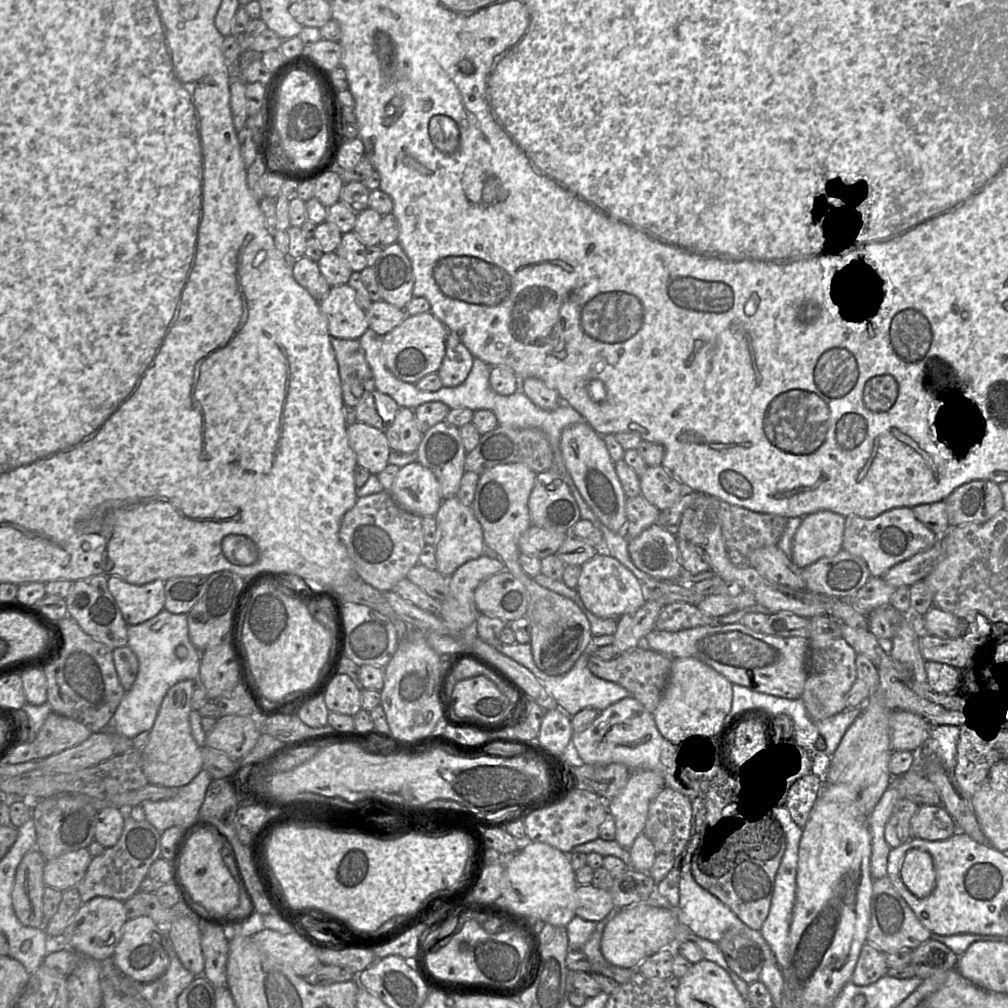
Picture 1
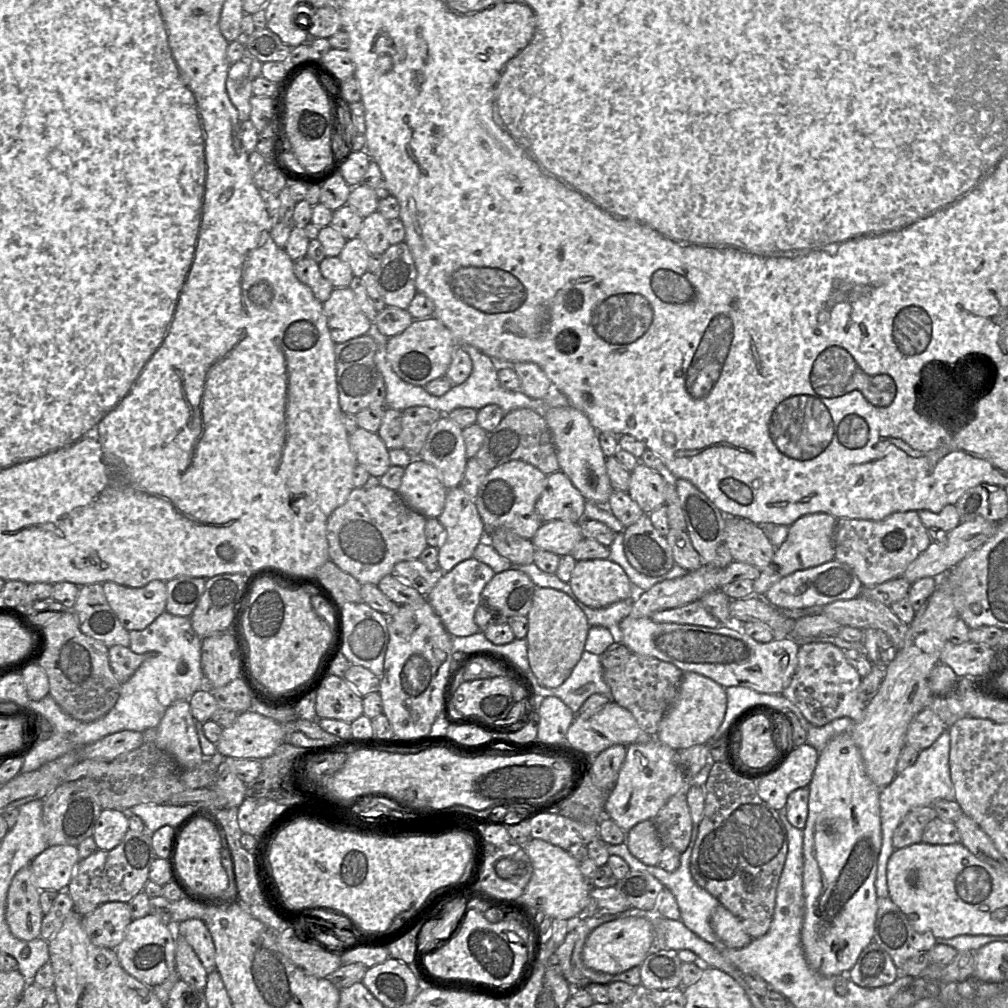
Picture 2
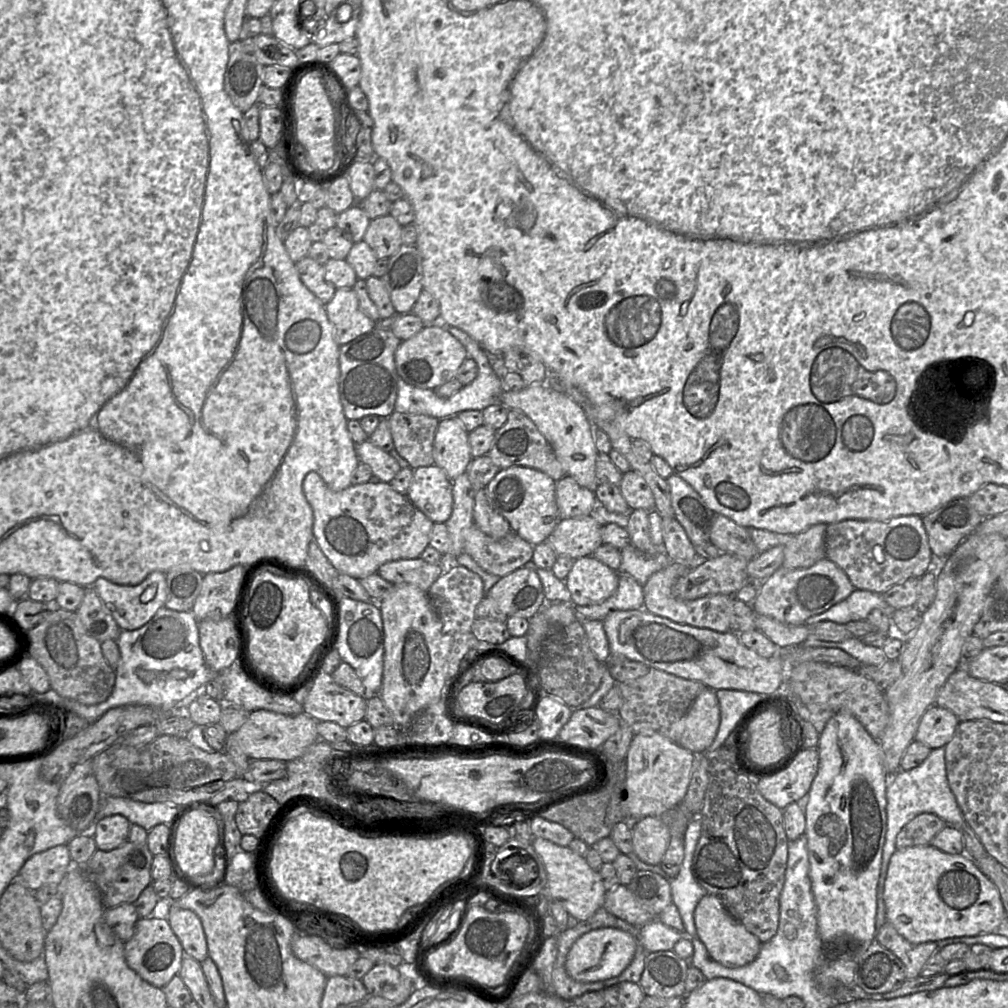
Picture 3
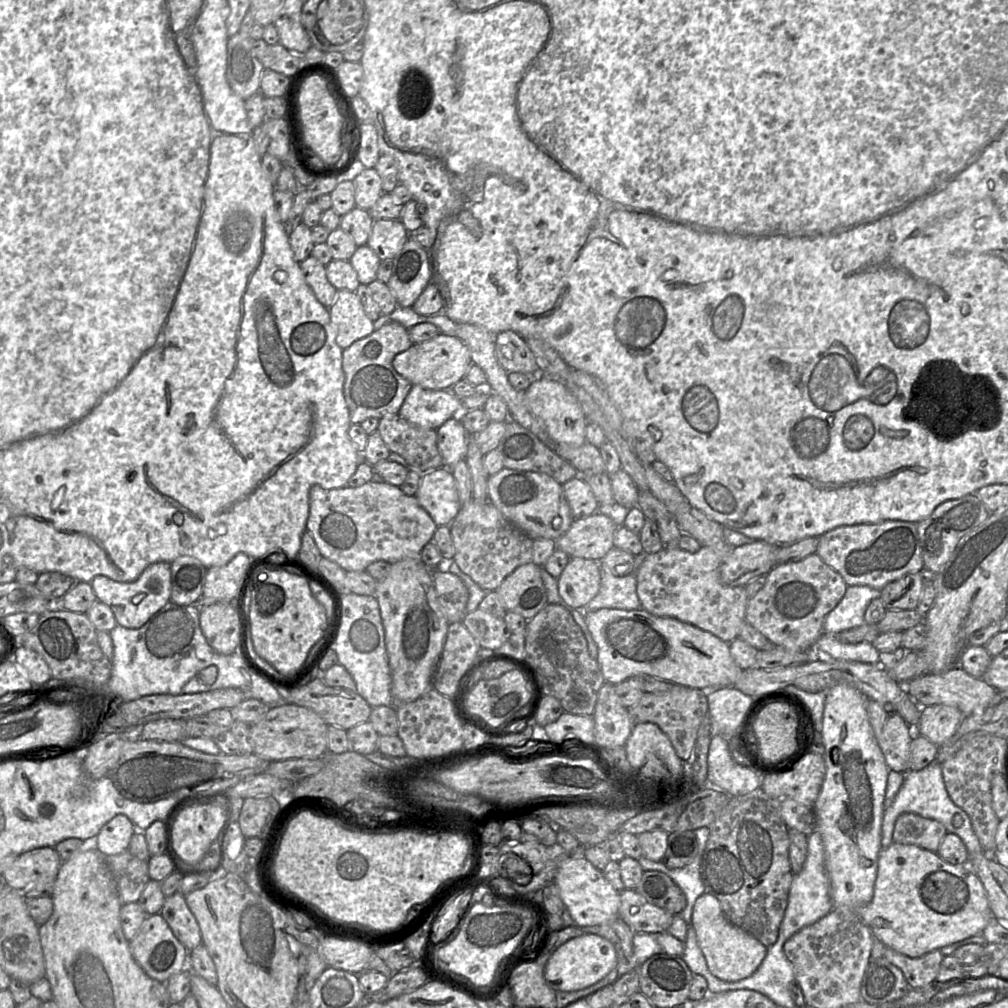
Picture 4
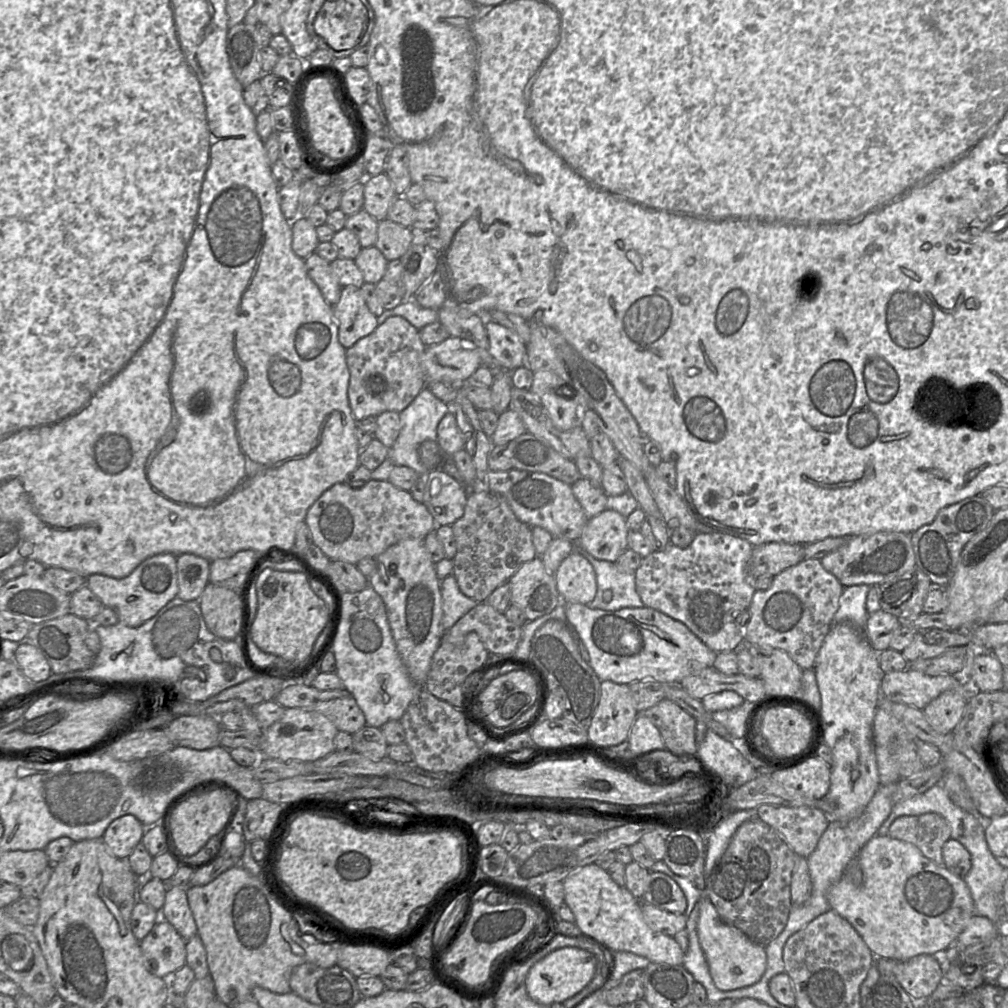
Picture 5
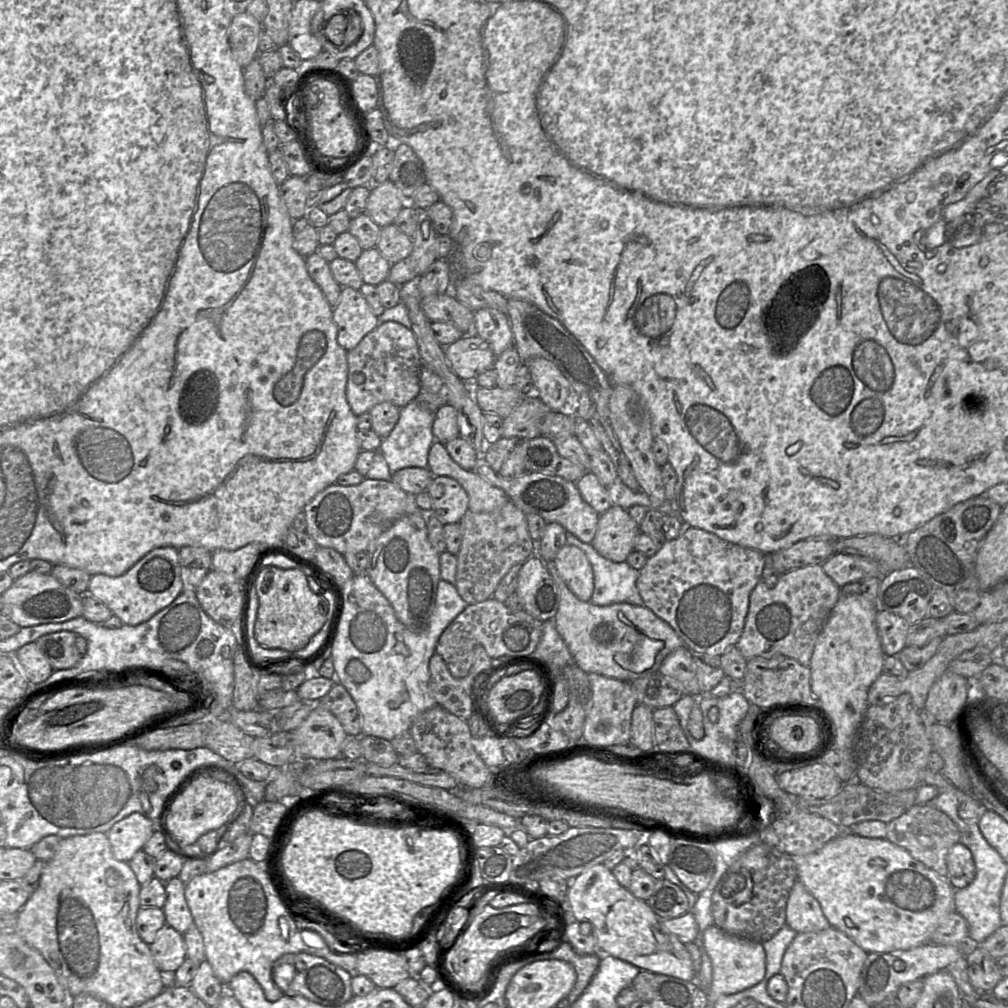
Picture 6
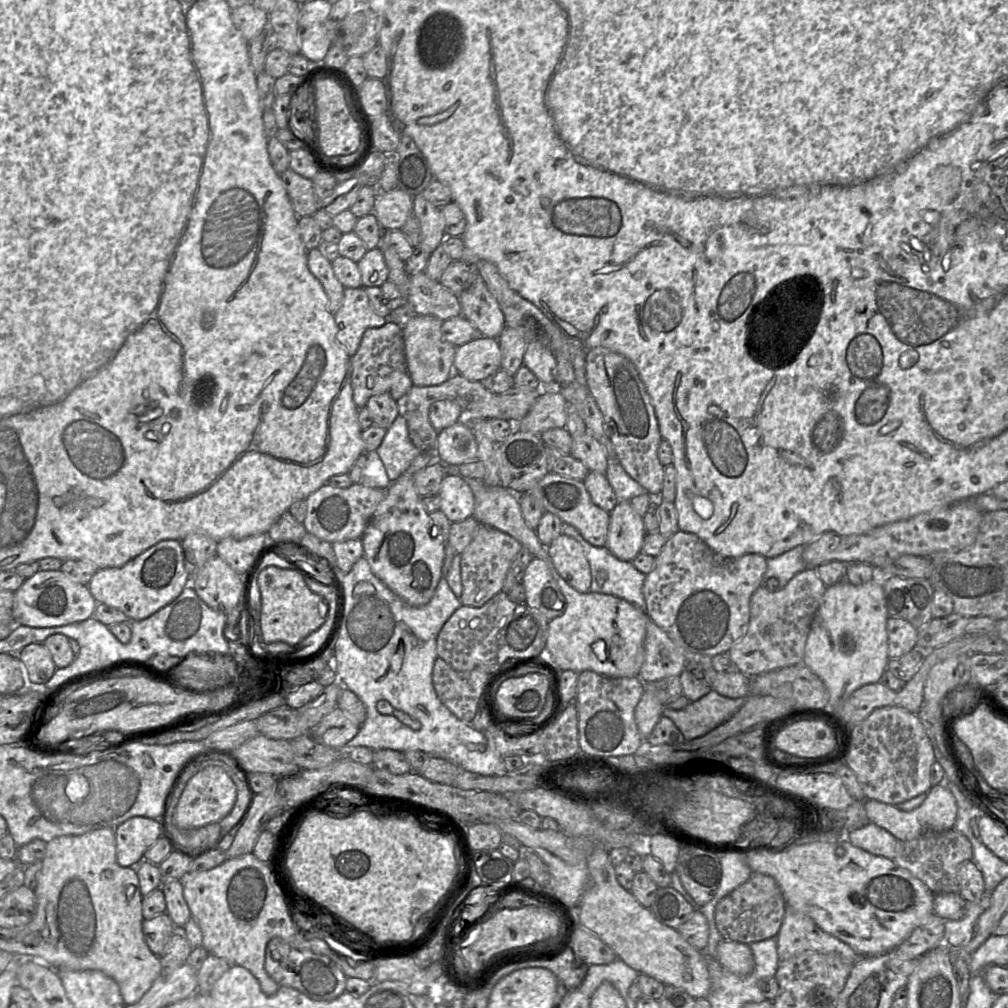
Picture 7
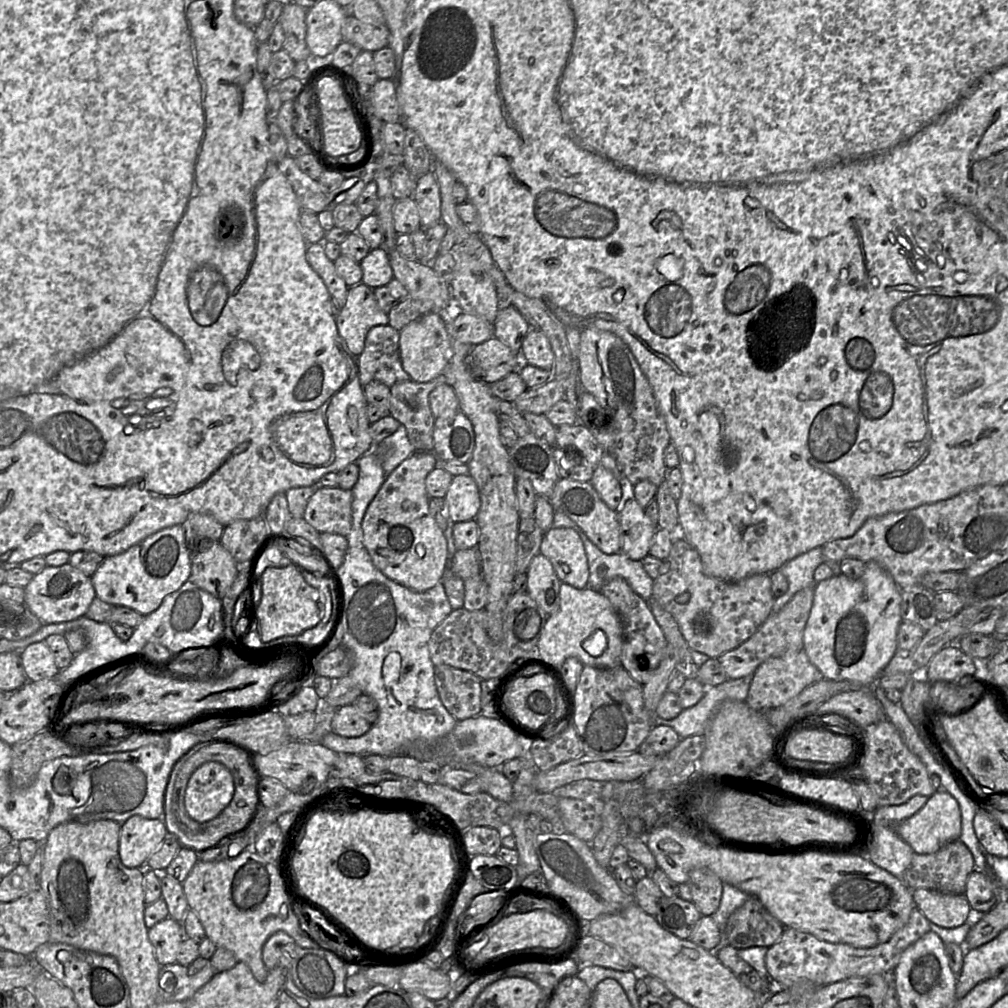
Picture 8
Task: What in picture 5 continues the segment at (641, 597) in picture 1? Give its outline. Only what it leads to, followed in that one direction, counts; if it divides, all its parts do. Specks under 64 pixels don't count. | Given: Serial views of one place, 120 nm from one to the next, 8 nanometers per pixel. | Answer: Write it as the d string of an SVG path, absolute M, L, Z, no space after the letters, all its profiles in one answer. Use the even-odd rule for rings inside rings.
M579 549L561 562L554 577L562 602L589 604L596 596L595 570Z

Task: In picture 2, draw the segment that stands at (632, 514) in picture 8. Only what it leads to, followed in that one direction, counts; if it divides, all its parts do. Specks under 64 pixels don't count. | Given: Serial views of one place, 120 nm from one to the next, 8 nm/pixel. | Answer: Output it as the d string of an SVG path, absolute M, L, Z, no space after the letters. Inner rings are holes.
M552 520L542 523L531 541L536 549L564 556L571 554L583 538L580 523Z

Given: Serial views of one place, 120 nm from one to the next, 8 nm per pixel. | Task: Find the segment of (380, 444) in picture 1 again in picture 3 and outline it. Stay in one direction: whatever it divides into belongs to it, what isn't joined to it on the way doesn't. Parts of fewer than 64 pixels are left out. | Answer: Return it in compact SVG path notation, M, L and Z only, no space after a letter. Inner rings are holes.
M367 439L356 444L356 453L361 463L369 465L374 476L382 482L389 483L400 471L401 467L389 452L385 452Z

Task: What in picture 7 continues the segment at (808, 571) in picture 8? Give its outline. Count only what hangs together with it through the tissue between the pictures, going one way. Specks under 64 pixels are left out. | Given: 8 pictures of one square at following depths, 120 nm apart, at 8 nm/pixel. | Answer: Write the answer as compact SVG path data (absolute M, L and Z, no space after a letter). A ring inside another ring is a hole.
M797 546L774 558L766 558L767 570L763 575L764 584L769 578L775 577L782 589L796 574L807 568L802 557L805 546Z

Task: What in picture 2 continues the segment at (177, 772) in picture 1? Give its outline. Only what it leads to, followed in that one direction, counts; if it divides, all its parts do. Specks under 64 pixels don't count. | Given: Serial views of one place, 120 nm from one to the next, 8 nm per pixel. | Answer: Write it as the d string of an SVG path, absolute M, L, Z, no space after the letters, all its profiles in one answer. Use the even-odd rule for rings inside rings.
M189 701L174 702L157 726L154 742L171 755L181 768L187 770L197 768L205 759L195 723Z

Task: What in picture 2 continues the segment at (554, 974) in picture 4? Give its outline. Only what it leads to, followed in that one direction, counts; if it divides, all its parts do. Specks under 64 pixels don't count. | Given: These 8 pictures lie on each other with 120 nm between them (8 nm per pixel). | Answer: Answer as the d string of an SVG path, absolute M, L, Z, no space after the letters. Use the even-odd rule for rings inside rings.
M627 917L606 922L595 928L586 938L582 961L597 972L616 975L633 967L641 966L650 954L654 940L654 928L649 918Z

